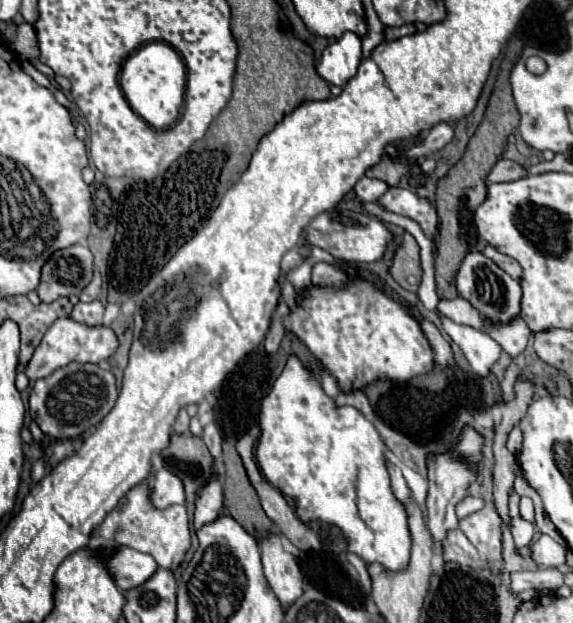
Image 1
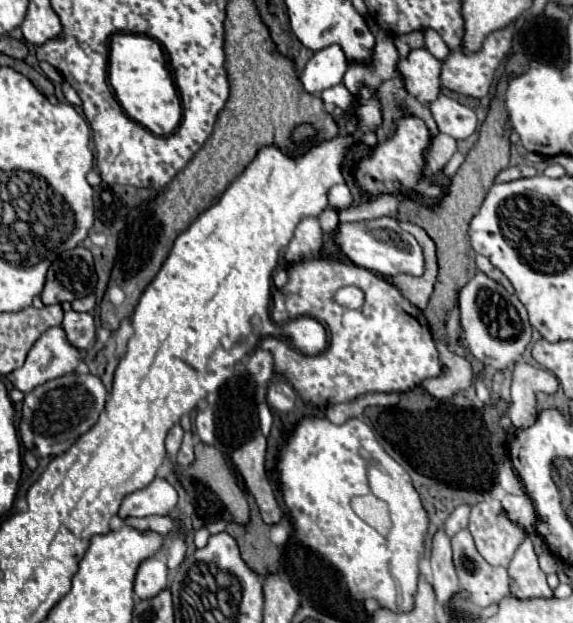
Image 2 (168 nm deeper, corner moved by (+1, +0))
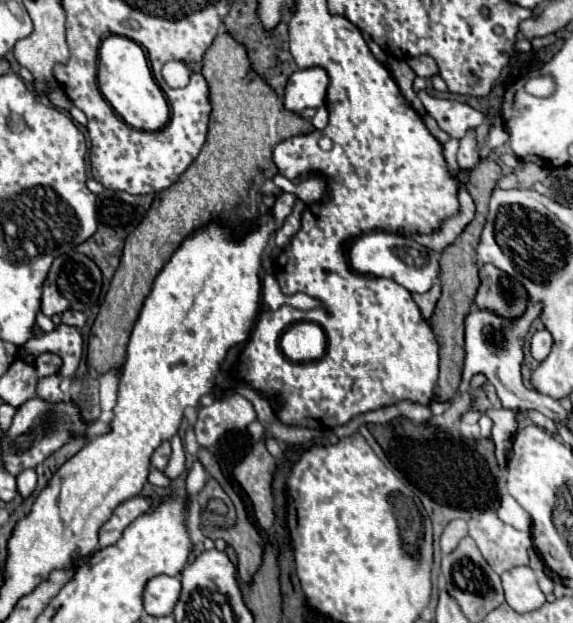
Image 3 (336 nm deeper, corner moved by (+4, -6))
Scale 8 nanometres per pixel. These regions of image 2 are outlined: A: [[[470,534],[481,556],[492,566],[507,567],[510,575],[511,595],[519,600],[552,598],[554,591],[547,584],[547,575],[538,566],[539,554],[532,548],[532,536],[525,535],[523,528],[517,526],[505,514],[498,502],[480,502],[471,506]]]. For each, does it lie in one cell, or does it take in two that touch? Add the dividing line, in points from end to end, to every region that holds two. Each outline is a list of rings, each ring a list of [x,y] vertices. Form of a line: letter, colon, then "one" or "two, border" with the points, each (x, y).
A: two, border (525, 535), (508, 562), (508, 566)

